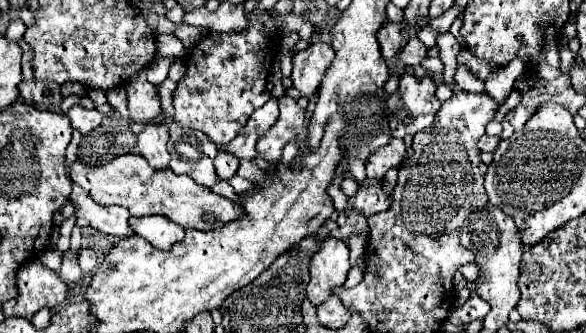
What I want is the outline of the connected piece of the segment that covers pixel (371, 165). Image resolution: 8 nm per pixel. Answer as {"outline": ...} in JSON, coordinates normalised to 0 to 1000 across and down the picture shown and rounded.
{"outline":[[[669,414],[655,444],[645,444],[625,480],[625,523],[628,523],[628,535],[655,535],[655,523],[666,505],[683,498],[683,480],[686,480],[689,456],[693,456],[689,426],[676,420],[676,414]]]}

